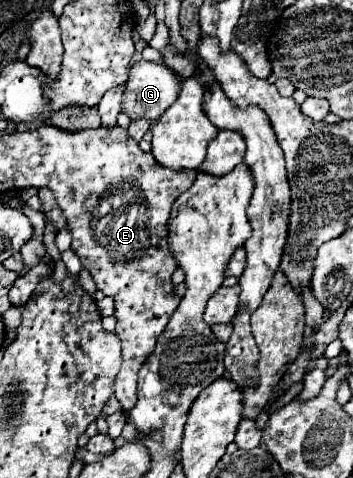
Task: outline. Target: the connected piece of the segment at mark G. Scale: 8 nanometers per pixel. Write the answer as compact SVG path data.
M137 60L129 68L129 80L125 84L121 112L125 112L131 120L145 118L149 122L155 122L179 98L179 90L181 90L181 78L175 72L171 72L167 66L159 66L147 60Z

